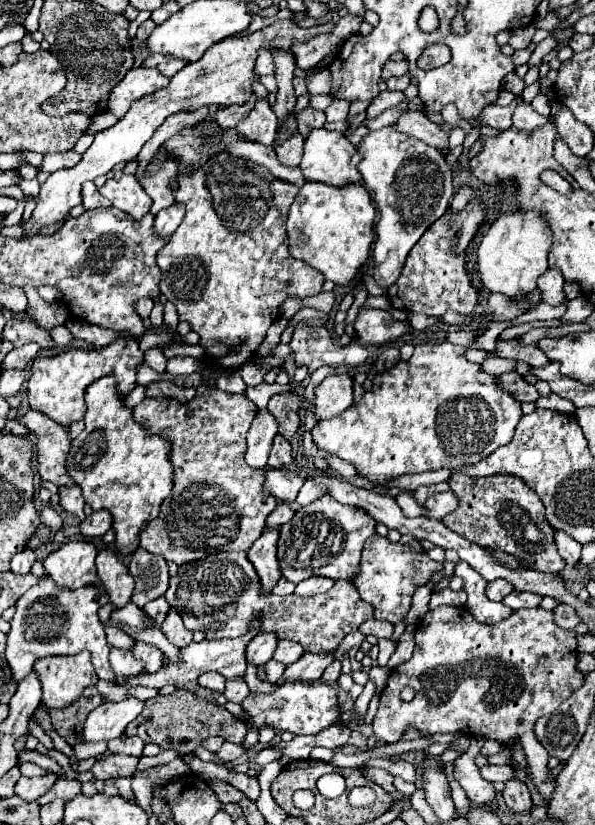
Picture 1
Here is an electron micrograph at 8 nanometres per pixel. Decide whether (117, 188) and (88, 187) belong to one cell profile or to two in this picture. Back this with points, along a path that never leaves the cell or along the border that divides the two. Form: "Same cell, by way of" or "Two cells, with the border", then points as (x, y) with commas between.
Two cells, with the border (99, 189), (100, 193), (112, 202), (112, 206)

